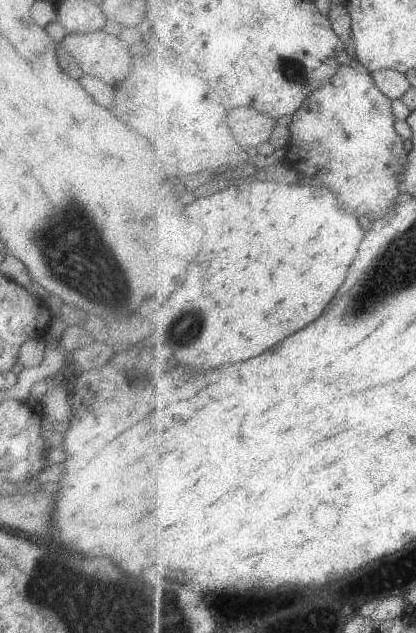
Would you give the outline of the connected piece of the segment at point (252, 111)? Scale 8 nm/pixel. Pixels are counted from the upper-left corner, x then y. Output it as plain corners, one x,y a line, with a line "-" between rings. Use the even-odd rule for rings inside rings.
254,105
233,110
234,134
243,147
259,147
274,136
278,118
261,111

